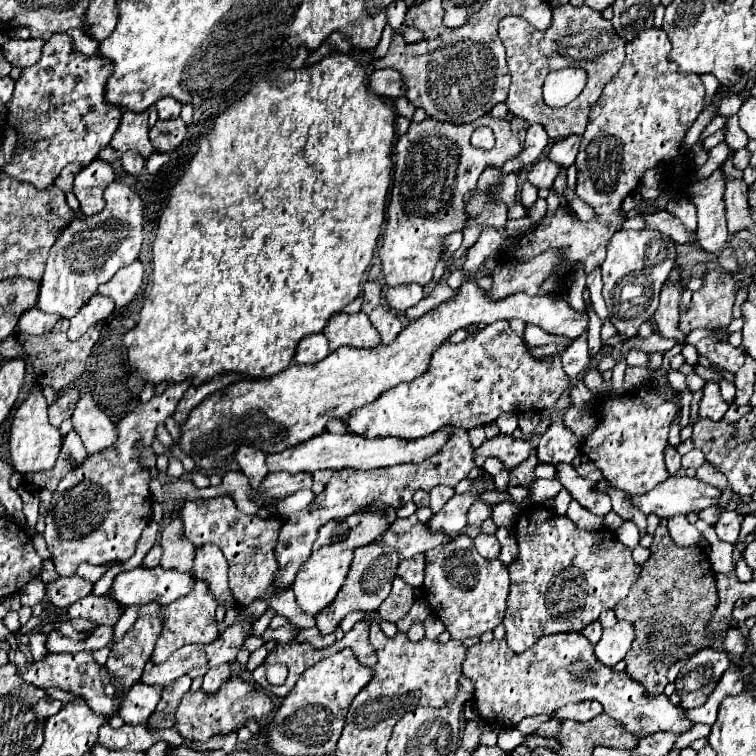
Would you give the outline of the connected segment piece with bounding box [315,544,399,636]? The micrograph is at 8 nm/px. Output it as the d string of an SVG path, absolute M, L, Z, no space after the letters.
M369 544L369 546L363 546L363 548L357 548L355 550L355 558L353 558L353 564L349 568L349 574L347 574L347 580L343 584L343 588L339 590L337 598L327 606L323 608L315 620L317 620L317 628L321 632L321 636L325 634L331 634L339 622L349 614L349 612L355 612L355 610L361 610L361 612L375 612L379 608L379 604L389 596L391 592L391 584L395 580L395 570L397 570L397 564L399 564L399 556L393 548L389 546L377 546L377 544Z

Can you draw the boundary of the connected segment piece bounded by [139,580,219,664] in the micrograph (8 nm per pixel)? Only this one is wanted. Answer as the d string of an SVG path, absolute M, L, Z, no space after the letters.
M199 580L195 582L193 592L189 592L189 596L181 596L181 600L175 600L173 604L165 604L165 606L143 604L143 606L139 606L139 616L149 616L149 614L159 616L161 614L161 622L163 622L163 632L157 638L157 644L155 644L151 660L155 664L161 664L177 648L181 648L185 644L209 644L209 642L217 640L219 630L217 630L217 624L215 624L215 608L217 608L215 598L211 596L209 588Z

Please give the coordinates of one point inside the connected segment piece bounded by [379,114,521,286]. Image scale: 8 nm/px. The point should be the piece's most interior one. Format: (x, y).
(436, 168)

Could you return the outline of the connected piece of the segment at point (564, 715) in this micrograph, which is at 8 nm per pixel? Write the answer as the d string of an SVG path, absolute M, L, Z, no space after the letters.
M577 702L577 704L567 704L567 706L559 708L555 712L555 716L559 720L567 720L569 718L569 720L577 720L577 722L587 722L587 720L599 716L601 712L603 712L603 708L597 702Z

